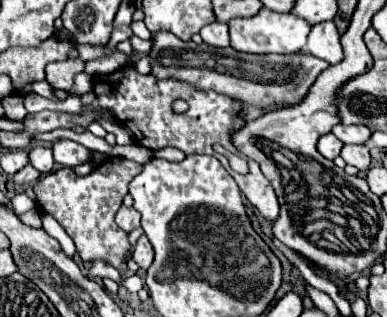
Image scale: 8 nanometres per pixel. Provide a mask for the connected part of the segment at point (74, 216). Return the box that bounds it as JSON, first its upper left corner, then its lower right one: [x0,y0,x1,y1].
[34,158,142,274]

